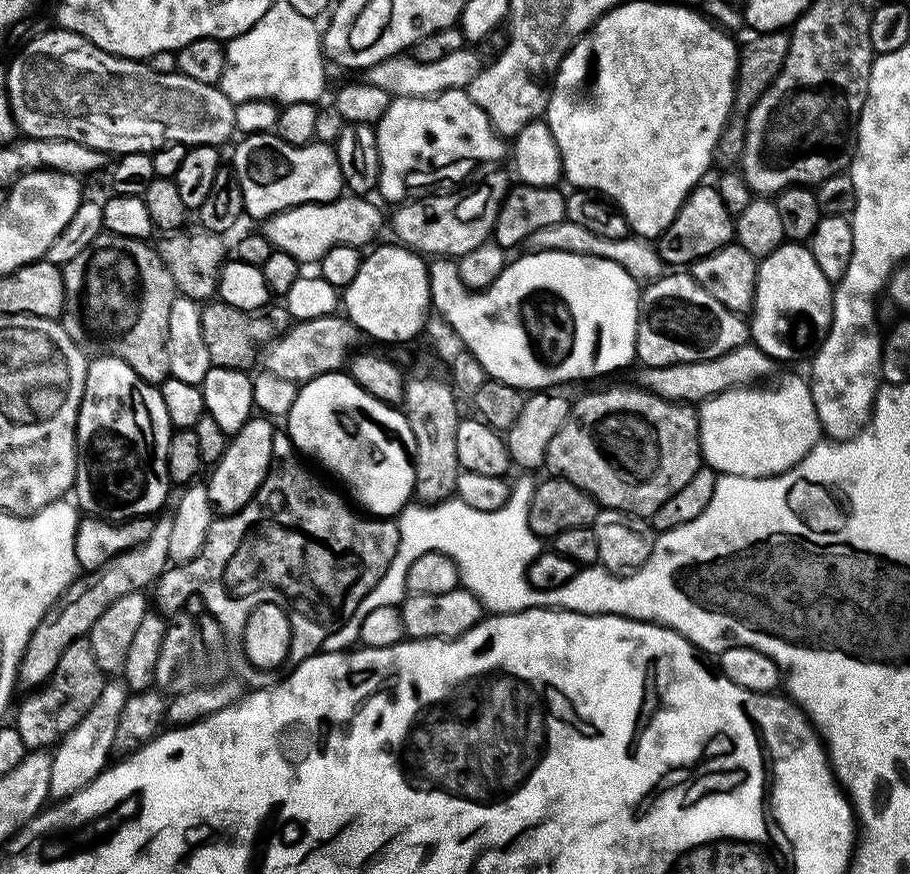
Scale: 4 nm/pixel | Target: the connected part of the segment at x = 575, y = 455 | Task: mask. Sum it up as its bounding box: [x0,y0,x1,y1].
[546,386,702,518]

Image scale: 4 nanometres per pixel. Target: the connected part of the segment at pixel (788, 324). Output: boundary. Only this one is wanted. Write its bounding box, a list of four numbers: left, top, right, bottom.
[750,242,832,362]

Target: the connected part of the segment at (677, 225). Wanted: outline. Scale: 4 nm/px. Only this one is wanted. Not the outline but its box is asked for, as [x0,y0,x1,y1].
[656,187,733,268]

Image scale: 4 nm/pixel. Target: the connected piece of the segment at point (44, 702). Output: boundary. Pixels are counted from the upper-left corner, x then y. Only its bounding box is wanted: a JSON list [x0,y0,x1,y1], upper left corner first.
[12,638,105,750]

